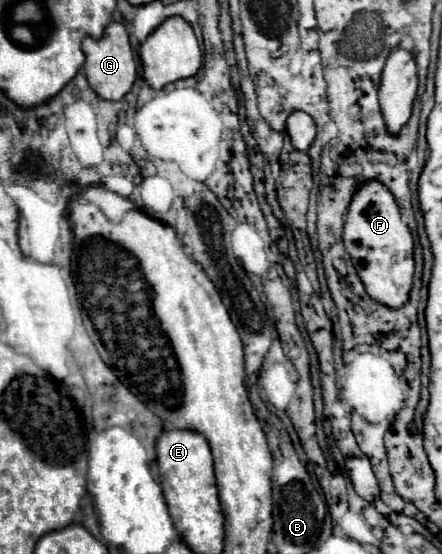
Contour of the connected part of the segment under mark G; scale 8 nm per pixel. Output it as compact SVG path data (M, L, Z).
M120 22L108 24L106 30L104 30L104 36L100 40L84 38L82 52L86 54L84 74L86 74L92 90L102 100L122 100L130 92L130 88L136 80L136 62L134 62L134 56L132 56L132 48L130 48L128 32L126 32L124 24L120 24Z

